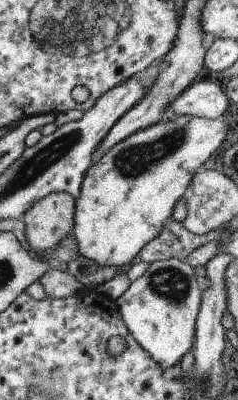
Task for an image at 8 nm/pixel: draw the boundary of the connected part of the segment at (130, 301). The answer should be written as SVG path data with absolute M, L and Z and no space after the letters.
M168 258L149 263L142 275L114 300L124 327L156 361L160 371L179 363L193 347L201 291L194 268L184 260Z

